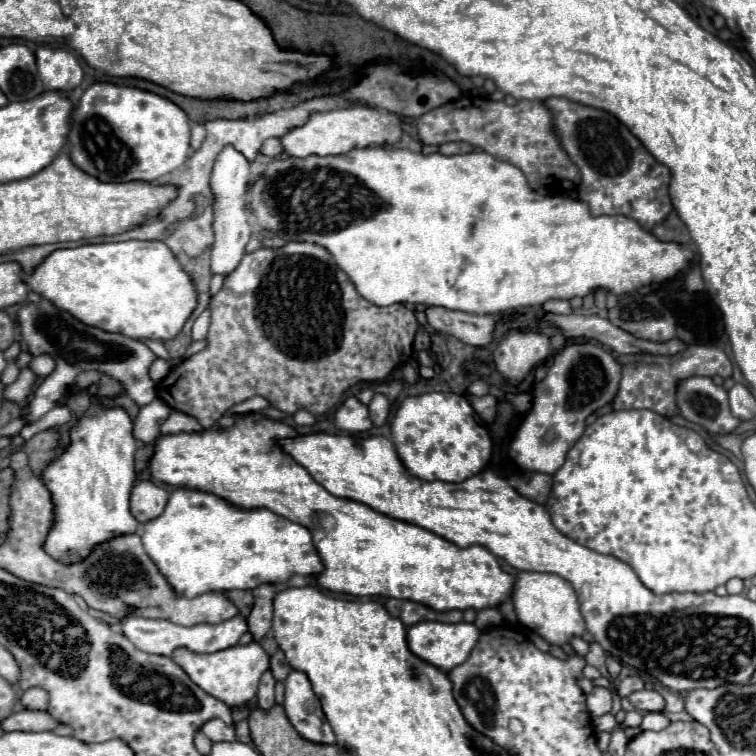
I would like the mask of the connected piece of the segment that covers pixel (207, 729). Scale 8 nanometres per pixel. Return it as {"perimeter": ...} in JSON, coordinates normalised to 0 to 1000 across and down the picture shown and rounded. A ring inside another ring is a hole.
{"perimeter":[[[280,950],[267,960],[267,968],[280,979],[280,981],[296,981],[296,979],[310,979],[312,968],[310,963],[299,960],[291,950]]]}

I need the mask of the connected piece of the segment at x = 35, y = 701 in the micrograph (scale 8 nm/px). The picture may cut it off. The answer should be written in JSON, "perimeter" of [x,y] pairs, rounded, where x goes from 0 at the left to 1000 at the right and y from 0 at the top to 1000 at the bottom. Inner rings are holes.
{"perimeter":[[[37,910],[29,915],[26,929],[37,939],[61,939],[63,937],[63,918],[56,910]]]}

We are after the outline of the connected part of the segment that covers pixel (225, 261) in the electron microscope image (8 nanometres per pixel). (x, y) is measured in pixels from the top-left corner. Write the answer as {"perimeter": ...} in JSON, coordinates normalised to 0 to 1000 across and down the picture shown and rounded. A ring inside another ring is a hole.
{"perimeter":[[[296,193],[296,198],[288,204],[286,214],[283,214],[283,225],[278,233],[278,251],[283,257],[283,270],[280,270],[280,280],[283,280],[283,323],[280,323],[280,362],[296,362],[302,365],[320,344],[323,339],[323,325],[328,323],[331,312],[333,312],[333,299],[328,294],[328,243],[333,238],[331,230],[331,214],[323,209],[320,201],[315,201],[310,193]]]}

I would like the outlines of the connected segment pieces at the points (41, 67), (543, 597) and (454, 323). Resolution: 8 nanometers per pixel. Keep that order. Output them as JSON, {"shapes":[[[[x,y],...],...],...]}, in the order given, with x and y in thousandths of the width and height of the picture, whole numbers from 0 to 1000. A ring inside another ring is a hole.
{"shapes":[[[[53,61],[48,66],[48,85],[58,119],[90,124],[108,106],[108,90],[103,79],[85,63]]],[[[685,757],[677,780],[677,799],[688,825],[714,839],[728,852],[749,852],[757,841],[770,841],[775,836],[772,817],[767,812],[767,799],[757,772],[735,759],[717,757]]],[[[566,407],[563,421],[566,429],[585,442],[603,444],[622,458],[643,458],[651,450],[653,426],[659,418],[632,418],[593,407]]]]}

